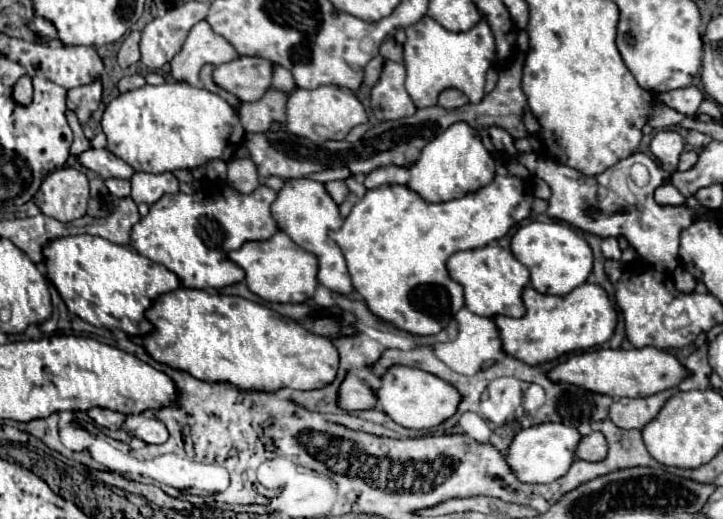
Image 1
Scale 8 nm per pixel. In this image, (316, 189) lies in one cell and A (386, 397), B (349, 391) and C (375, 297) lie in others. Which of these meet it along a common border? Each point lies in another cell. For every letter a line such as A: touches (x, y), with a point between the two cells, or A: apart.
A: apart
B: apart
C: touches (342, 253)

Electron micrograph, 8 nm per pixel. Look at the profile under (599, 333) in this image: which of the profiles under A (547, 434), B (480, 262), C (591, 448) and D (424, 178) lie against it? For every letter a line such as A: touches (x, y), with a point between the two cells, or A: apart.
A: apart
B: touches (524, 306)
C: apart
D: apart

